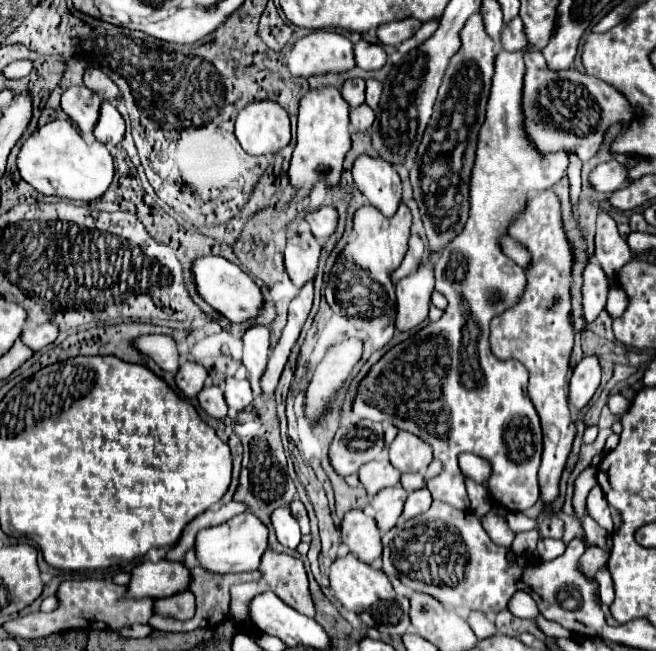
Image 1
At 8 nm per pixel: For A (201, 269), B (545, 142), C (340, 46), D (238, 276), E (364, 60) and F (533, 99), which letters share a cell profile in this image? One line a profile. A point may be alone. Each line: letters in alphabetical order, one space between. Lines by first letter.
A D
B F
C
E

